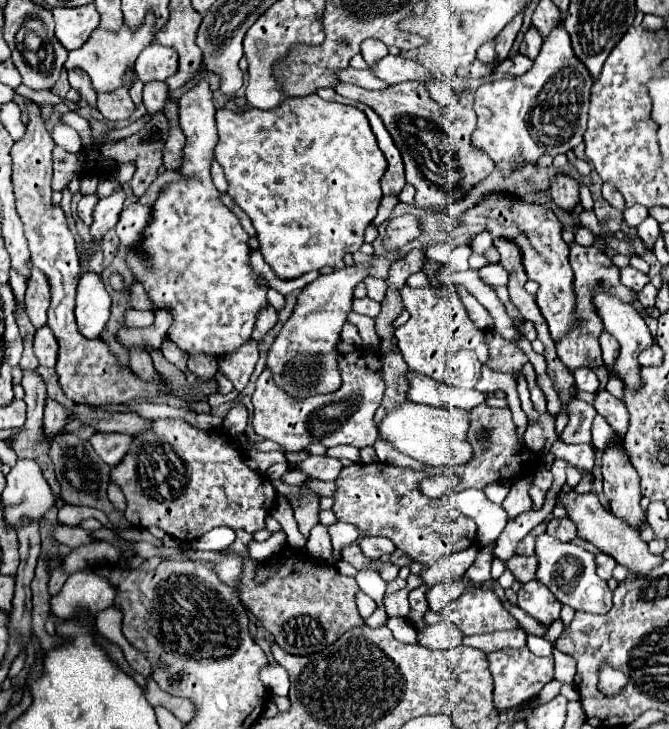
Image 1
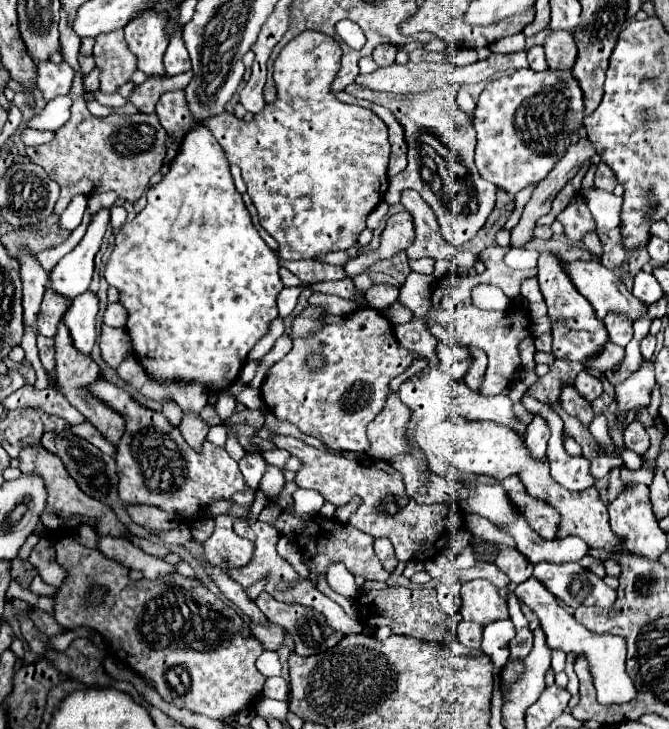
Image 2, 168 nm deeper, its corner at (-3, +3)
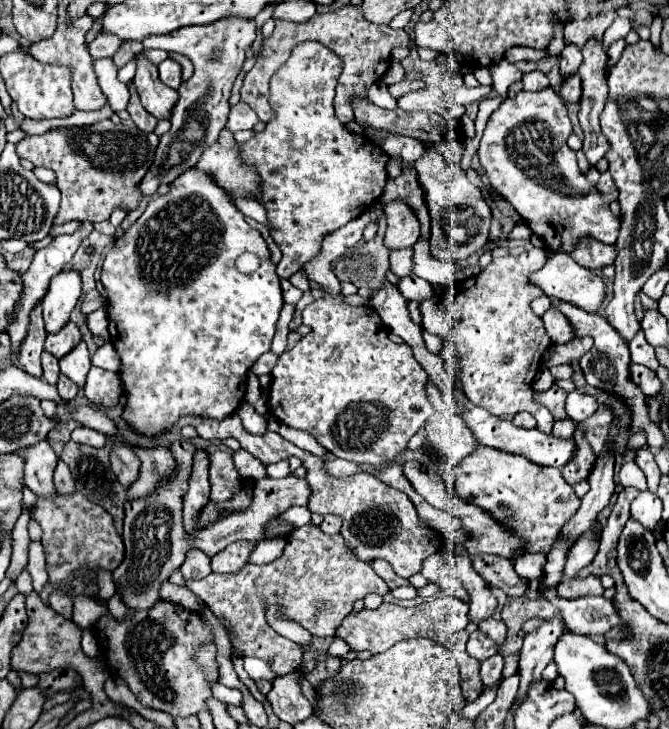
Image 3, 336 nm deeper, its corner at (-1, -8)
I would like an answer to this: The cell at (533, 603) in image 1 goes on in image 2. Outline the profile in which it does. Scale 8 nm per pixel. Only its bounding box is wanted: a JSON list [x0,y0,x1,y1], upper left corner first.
[514,577,636,705]

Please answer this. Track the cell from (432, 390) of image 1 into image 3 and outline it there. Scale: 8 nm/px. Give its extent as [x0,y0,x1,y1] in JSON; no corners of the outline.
[462,394,574,468]

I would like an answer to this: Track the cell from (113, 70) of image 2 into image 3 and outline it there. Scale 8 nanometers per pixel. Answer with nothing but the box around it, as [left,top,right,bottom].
[90,32,122,58]

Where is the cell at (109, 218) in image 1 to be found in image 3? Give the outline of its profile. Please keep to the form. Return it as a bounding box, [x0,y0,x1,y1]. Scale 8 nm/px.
[42,272,80,334]

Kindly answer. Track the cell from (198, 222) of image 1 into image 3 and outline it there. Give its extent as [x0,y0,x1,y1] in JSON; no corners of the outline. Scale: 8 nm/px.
[102,168,284,438]

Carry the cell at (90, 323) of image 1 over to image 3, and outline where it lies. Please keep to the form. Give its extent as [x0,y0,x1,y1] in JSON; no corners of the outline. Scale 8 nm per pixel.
[60,340,90,390]

